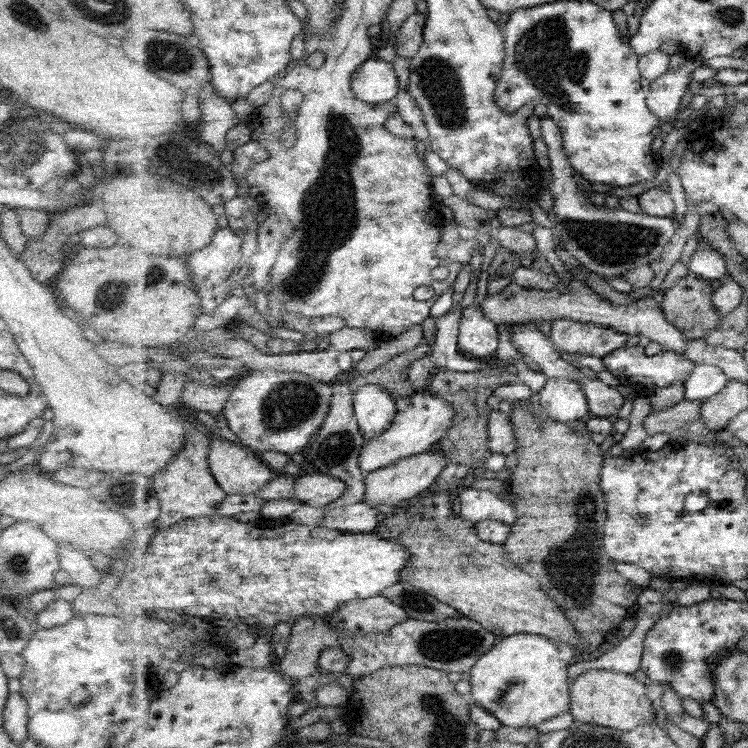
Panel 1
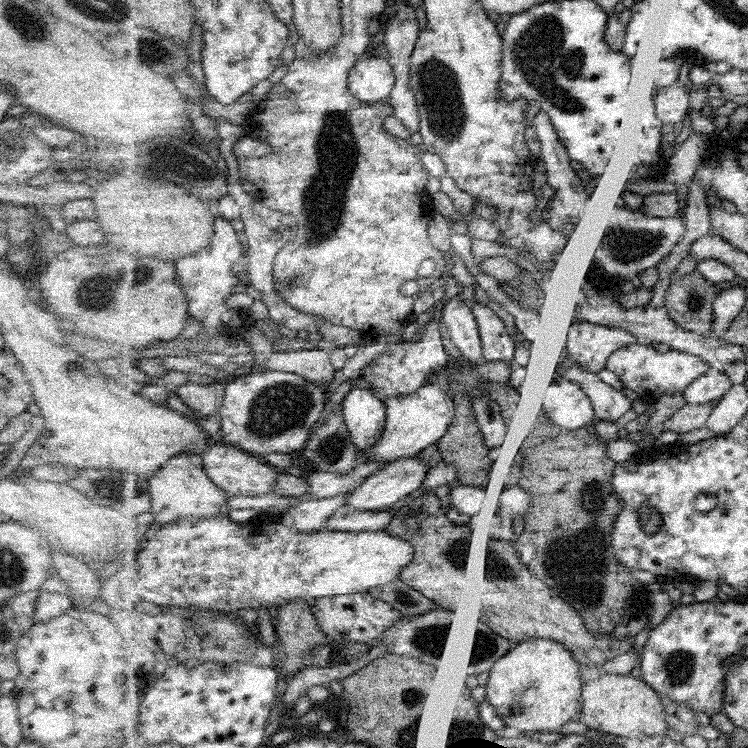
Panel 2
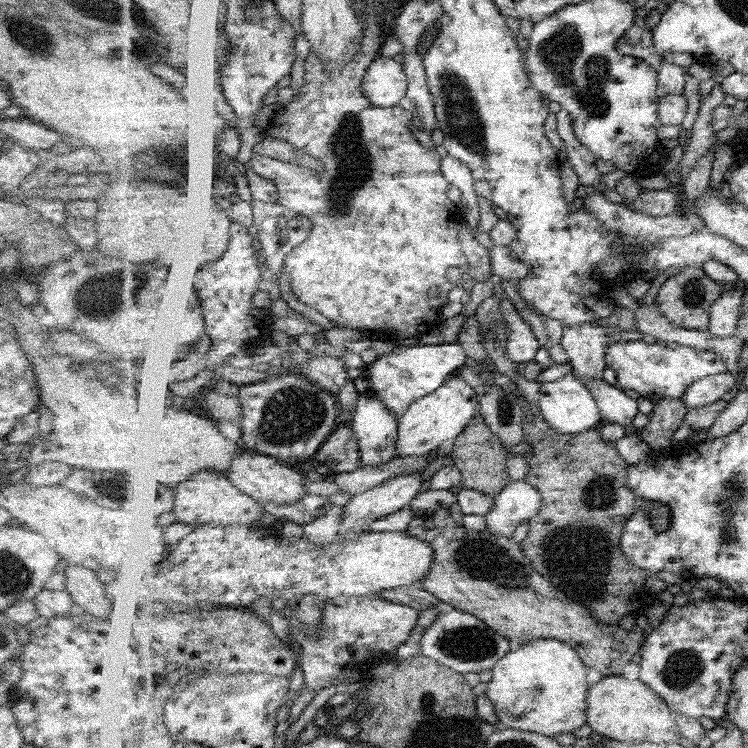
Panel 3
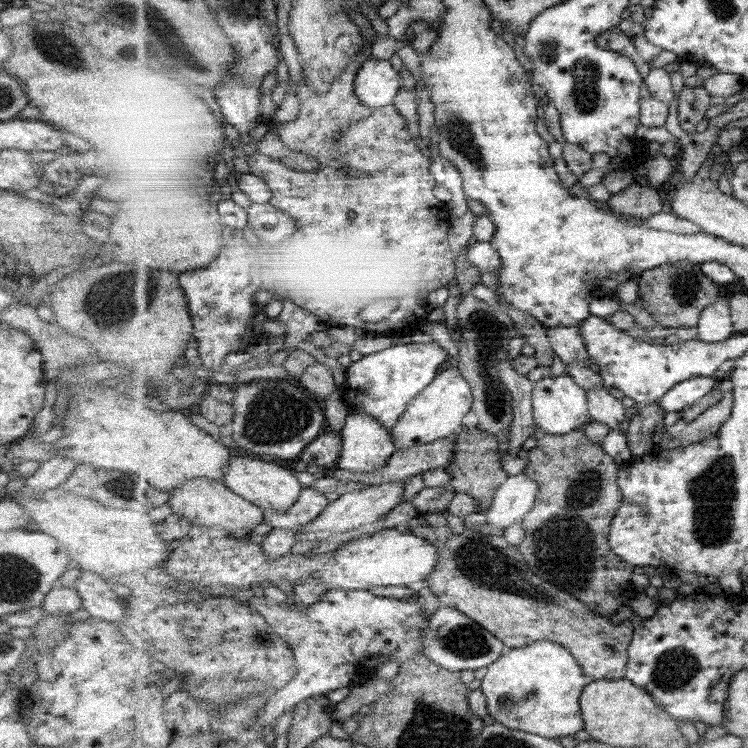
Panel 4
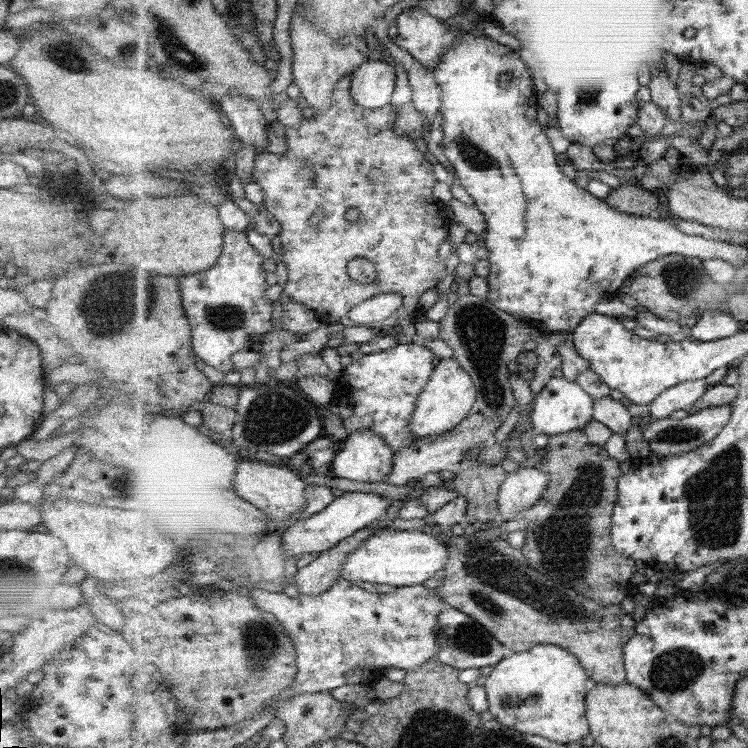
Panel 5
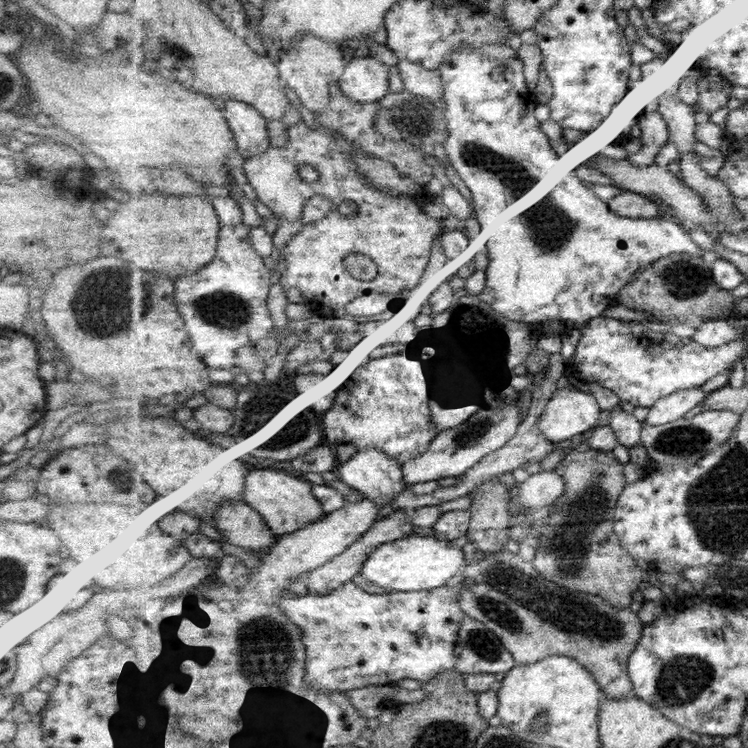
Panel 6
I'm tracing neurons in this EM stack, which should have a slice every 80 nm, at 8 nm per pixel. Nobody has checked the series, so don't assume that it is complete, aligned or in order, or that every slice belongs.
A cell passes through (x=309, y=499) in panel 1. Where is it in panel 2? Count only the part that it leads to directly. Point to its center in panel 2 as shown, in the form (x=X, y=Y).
(x=323, y=485)

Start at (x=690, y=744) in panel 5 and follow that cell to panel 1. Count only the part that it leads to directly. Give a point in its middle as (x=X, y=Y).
(x=609, y=699)

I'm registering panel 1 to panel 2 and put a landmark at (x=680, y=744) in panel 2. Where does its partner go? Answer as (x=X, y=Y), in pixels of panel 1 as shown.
(x=675, y=742)

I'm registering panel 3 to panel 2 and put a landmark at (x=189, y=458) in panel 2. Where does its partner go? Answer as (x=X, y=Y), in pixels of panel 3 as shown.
(x=210, y=461)

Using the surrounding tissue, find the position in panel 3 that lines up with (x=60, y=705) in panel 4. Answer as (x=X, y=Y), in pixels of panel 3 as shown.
(x=49, y=704)

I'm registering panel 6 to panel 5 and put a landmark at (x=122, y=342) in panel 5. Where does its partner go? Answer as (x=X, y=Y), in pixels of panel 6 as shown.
(x=118, y=338)

